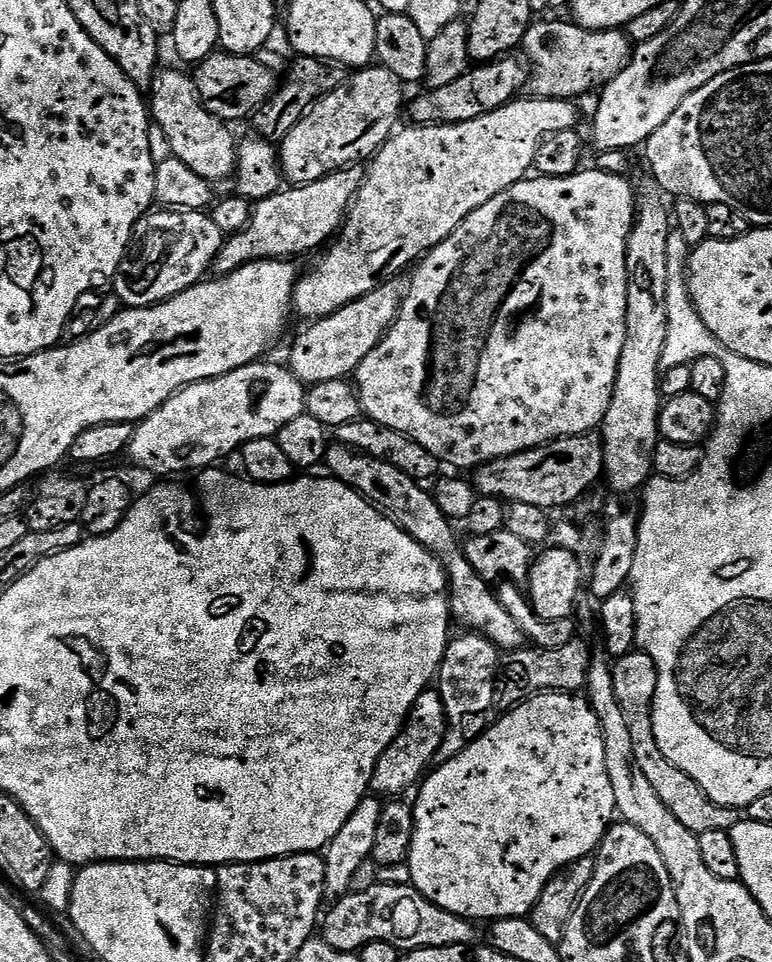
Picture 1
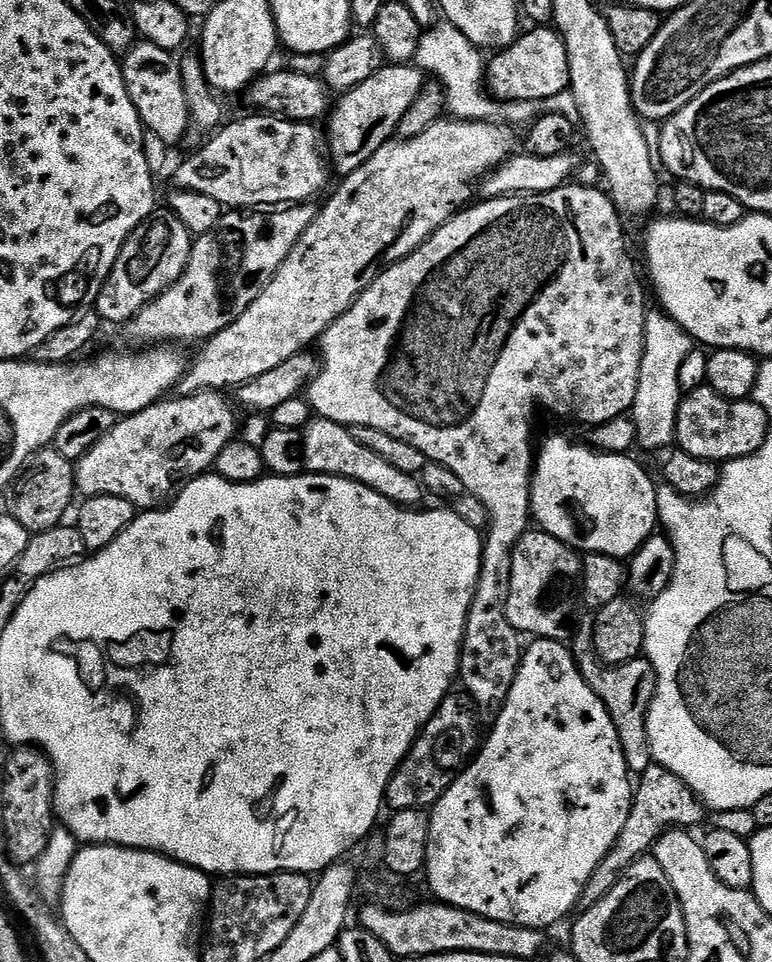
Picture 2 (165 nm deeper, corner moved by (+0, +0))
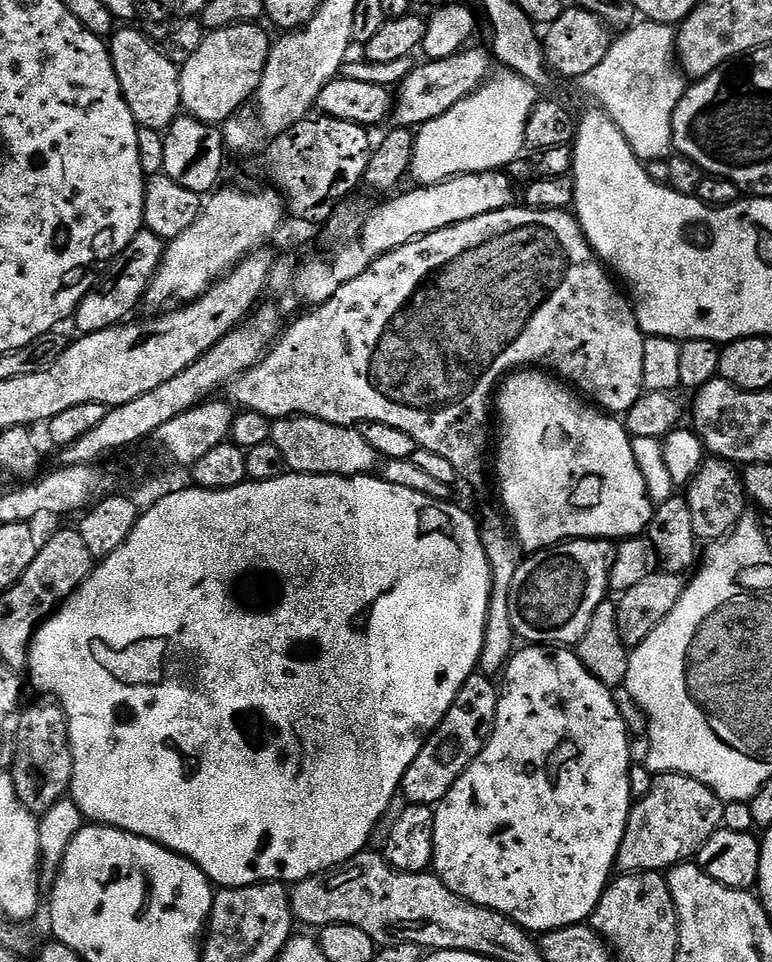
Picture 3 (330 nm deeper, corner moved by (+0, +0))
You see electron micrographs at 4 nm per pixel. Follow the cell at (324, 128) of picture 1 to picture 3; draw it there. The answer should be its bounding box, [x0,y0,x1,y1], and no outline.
[394,47,494,129]

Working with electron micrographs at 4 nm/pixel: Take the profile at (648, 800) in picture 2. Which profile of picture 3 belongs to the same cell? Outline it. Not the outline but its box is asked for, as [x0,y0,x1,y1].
[616,772,725,873]

